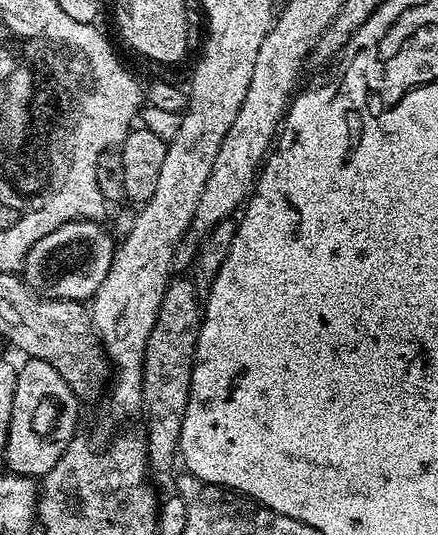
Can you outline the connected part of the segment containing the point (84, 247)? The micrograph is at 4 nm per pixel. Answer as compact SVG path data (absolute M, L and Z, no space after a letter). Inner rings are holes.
M94 220L65 222L60 228L40 236L26 257L26 285L43 298L66 298L81 303L93 299L110 267L107 255L102 255L106 250L106 234L98 225ZM94 250L98 254L94 254Z

